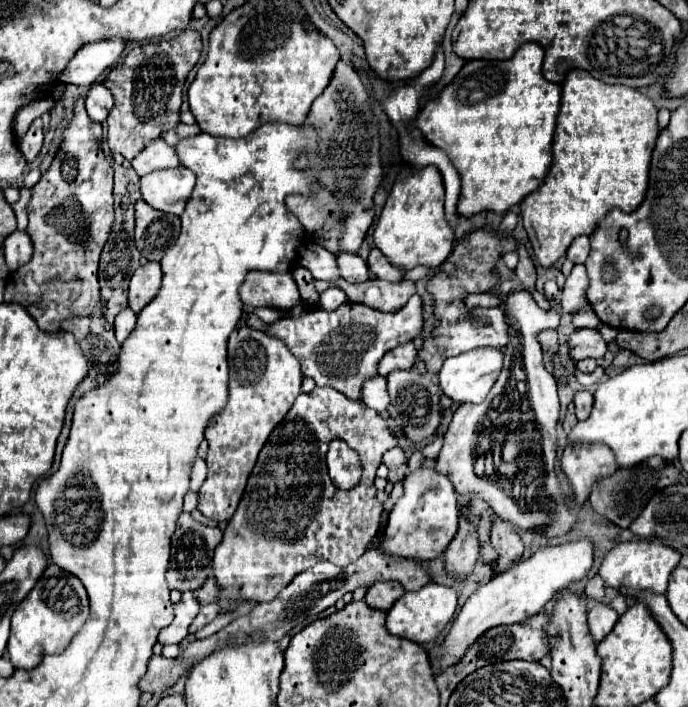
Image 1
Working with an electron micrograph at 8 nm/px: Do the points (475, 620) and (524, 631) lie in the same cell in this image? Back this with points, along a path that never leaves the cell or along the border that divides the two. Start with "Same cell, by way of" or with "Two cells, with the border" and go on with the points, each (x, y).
Two cells, with the border (476, 641), (477, 638), (481, 637), (481, 634), (495, 626), (525, 622), (525, 620), (536, 616)

